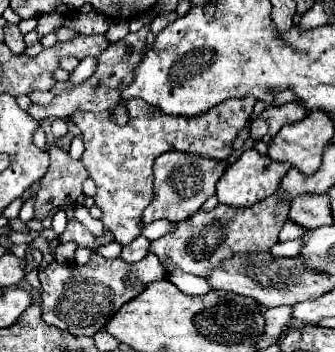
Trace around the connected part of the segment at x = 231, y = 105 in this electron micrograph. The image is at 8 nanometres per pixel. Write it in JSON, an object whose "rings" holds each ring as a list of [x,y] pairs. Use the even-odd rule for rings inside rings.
{"rings":[[[133,98],[121,104],[129,112],[129,124],[117,126],[111,120],[113,110],[75,112],[71,122],[82,132],[85,150],[81,156],[89,178],[95,182],[95,204],[103,210],[101,222],[115,234],[115,242],[125,246],[141,234],[141,212],[153,200],[153,162],[169,150],[197,152],[213,160],[227,160],[233,152],[233,140],[253,114],[255,98],[227,98],[221,106],[199,116],[169,116],[163,110]]]}

